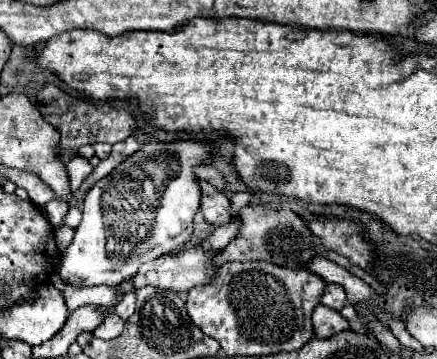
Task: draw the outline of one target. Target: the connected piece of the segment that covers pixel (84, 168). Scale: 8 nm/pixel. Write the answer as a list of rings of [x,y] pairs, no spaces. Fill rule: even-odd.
[[[74,155],[70,161],[68,161],[68,173],[70,173],[70,181],[72,181],[72,191],[76,191],[82,181],[92,173],[92,165],[86,157],[82,155]]]

